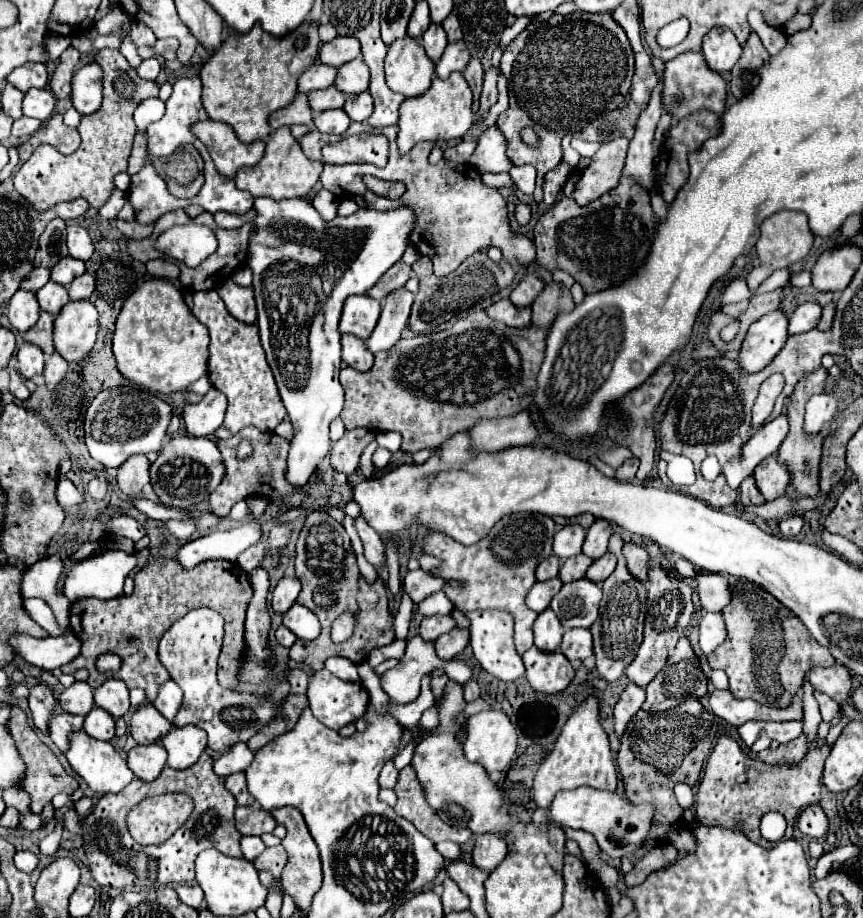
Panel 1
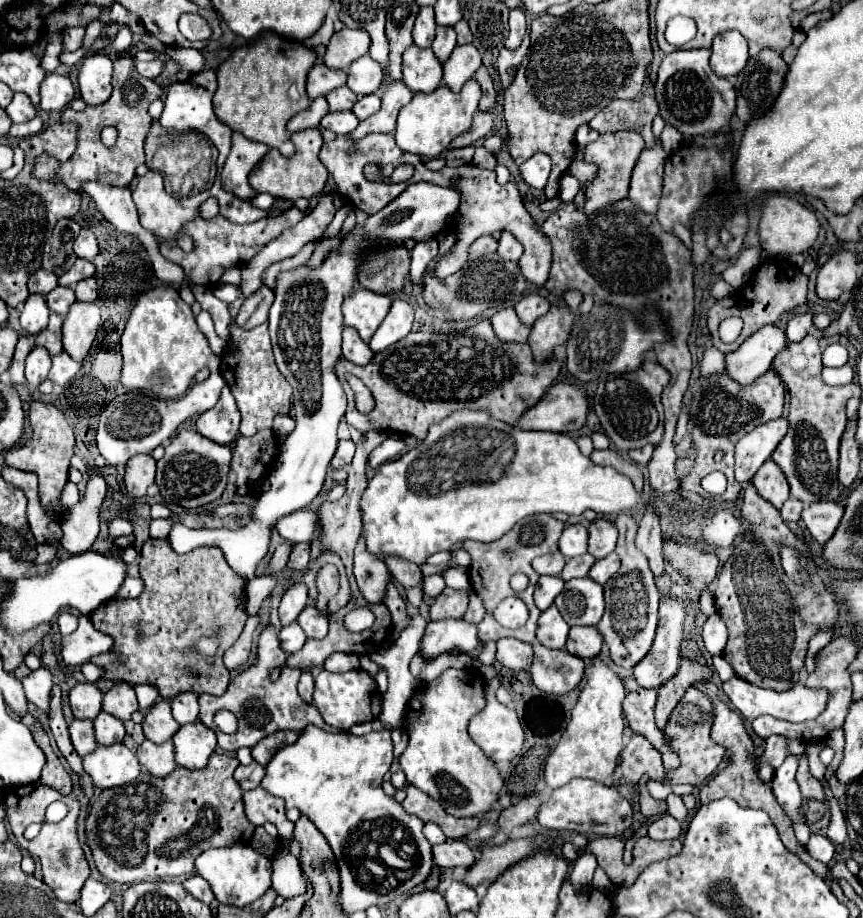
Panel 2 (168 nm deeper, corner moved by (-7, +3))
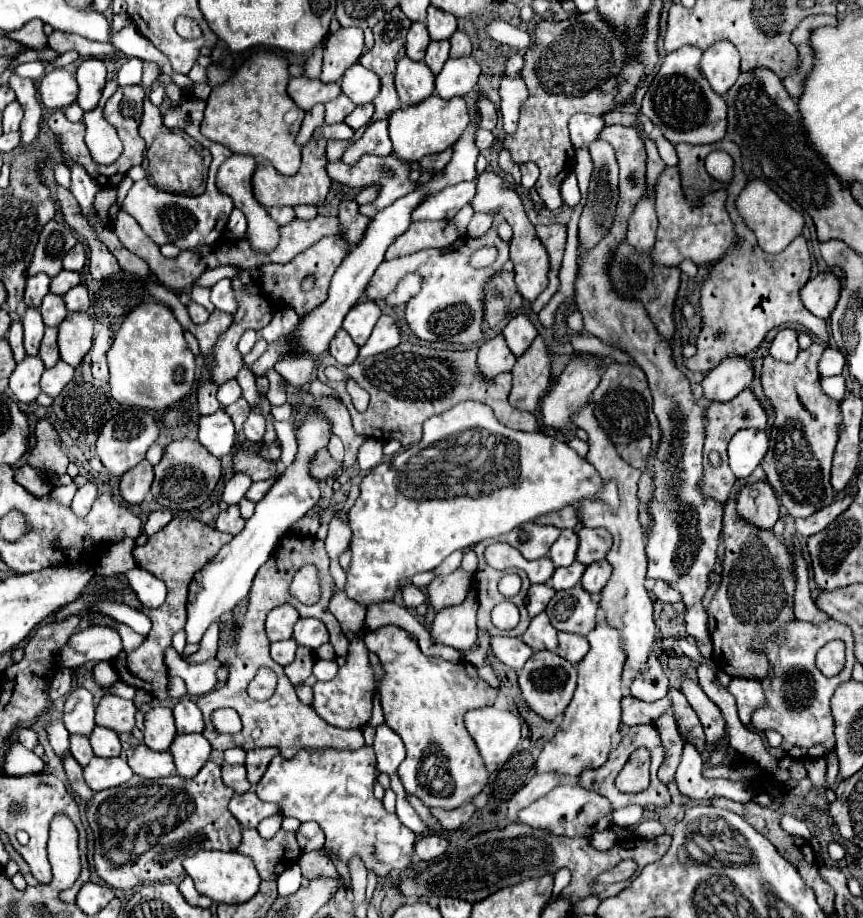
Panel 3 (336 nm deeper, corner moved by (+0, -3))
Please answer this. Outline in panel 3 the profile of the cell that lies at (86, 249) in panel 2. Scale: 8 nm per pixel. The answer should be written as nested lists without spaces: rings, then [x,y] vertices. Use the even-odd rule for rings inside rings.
[[[76,243],[64,257],[64,269],[68,271],[82,271],[86,263],[86,251],[84,251],[84,245],[82,243]]]

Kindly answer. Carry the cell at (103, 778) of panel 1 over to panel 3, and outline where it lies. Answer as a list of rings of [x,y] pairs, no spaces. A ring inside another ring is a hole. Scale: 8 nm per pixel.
[[[94,757],[86,767],[84,767],[84,779],[86,785],[92,791],[102,791],[110,787],[124,785],[132,777],[132,769],[126,763],[126,759],[116,757],[116,759],[102,759]]]

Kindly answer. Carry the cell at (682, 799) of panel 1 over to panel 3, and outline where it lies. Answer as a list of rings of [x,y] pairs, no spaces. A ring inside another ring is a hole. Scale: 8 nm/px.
[[[684,745],[684,755],[676,771],[678,791],[686,795],[692,801],[704,801],[708,803],[712,797],[726,797],[734,801],[748,801],[752,795],[750,783],[732,783],[732,781],[718,781],[718,779],[706,779],[702,775],[704,761],[694,745]]]

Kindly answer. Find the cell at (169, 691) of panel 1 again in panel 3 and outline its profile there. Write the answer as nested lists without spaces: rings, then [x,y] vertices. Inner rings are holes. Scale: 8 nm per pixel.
[[[188,697],[180,699],[174,705],[174,719],[176,719],[178,733],[200,733],[204,729],[202,713],[196,707],[196,703]]]

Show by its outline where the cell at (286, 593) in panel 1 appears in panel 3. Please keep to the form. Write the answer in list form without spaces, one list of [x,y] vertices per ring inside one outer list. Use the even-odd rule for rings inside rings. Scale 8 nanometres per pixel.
[[[278,605],[276,609],[272,609],[268,613],[266,619],[266,633],[270,641],[282,641],[282,639],[290,639],[292,637],[292,627],[298,621],[298,611],[290,605]]]

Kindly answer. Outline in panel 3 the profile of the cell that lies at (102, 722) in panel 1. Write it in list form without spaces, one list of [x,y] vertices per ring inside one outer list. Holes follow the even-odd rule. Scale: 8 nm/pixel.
[[[94,727],[90,735],[90,745],[94,755],[98,757],[118,757],[120,755],[120,739],[118,733],[106,727]]]

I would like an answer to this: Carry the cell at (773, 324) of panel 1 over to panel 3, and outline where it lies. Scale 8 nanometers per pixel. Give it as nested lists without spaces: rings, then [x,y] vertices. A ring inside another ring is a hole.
[[[728,355],[718,367],[706,373],[702,387],[708,401],[730,401],[744,391],[754,377],[754,365],[748,357]]]

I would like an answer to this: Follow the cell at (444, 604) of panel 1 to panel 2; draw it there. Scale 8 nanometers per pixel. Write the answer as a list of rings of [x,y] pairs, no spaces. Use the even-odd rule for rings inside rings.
[[[429,575],[423,579],[423,591],[427,597],[437,597],[445,589],[445,581],[441,575]]]

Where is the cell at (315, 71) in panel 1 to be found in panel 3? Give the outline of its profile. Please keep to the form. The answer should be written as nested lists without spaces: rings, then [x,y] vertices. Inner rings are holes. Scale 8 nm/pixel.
[[[304,75],[294,77],[288,83],[288,95],[304,111],[312,109],[316,103],[332,101],[340,93],[342,93],[340,83],[322,83],[320,79],[310,79],[310,77],[304,77]]]

